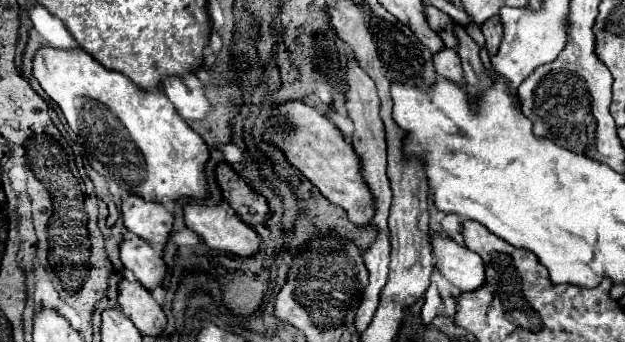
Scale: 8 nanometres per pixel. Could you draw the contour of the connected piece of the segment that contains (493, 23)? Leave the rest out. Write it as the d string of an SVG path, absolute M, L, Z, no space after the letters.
M492 17L488 21L484 21L482 25L482 33L486 37L486 49L492 55L498 53L498 47L500 47L500 39L502 39L502 23L500 23L500 17Z

